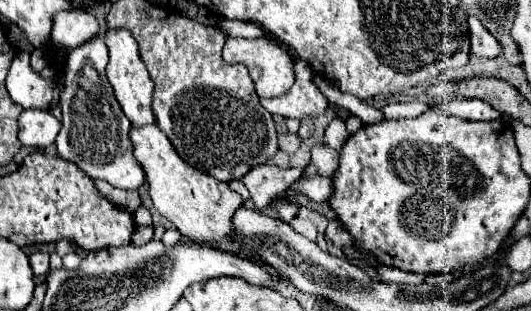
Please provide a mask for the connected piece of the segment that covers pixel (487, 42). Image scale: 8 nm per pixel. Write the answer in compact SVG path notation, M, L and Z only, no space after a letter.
M469 16L469 38L471 38L471 54L479 58L495 58L501 54L501 44L485 30L485 26L475 18Z

